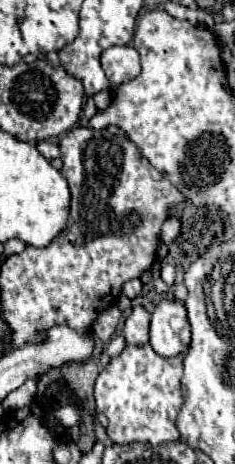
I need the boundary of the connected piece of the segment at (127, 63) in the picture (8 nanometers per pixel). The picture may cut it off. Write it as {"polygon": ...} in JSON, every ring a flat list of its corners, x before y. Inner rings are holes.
{"polygon":[[112,46,102,52,102,70,118,86,140,74,140,56,132,46]]}

